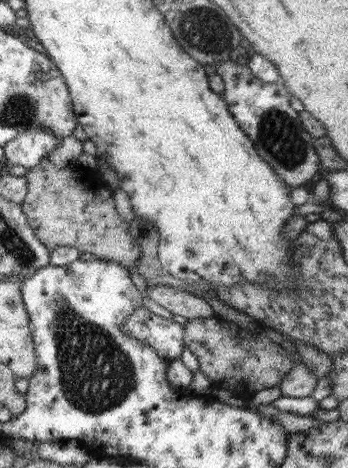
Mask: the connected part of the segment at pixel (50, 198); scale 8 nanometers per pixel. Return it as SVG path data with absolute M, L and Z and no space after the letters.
M49 154L24 176L27 195L21 203L28 224L49 248L69 246L81 253L90 252L94 258L117 262L133 269L141 257L141 248L131 238L129 223L116 211L112 191L106 188L98 170L72 163L58 168L50 162Z

